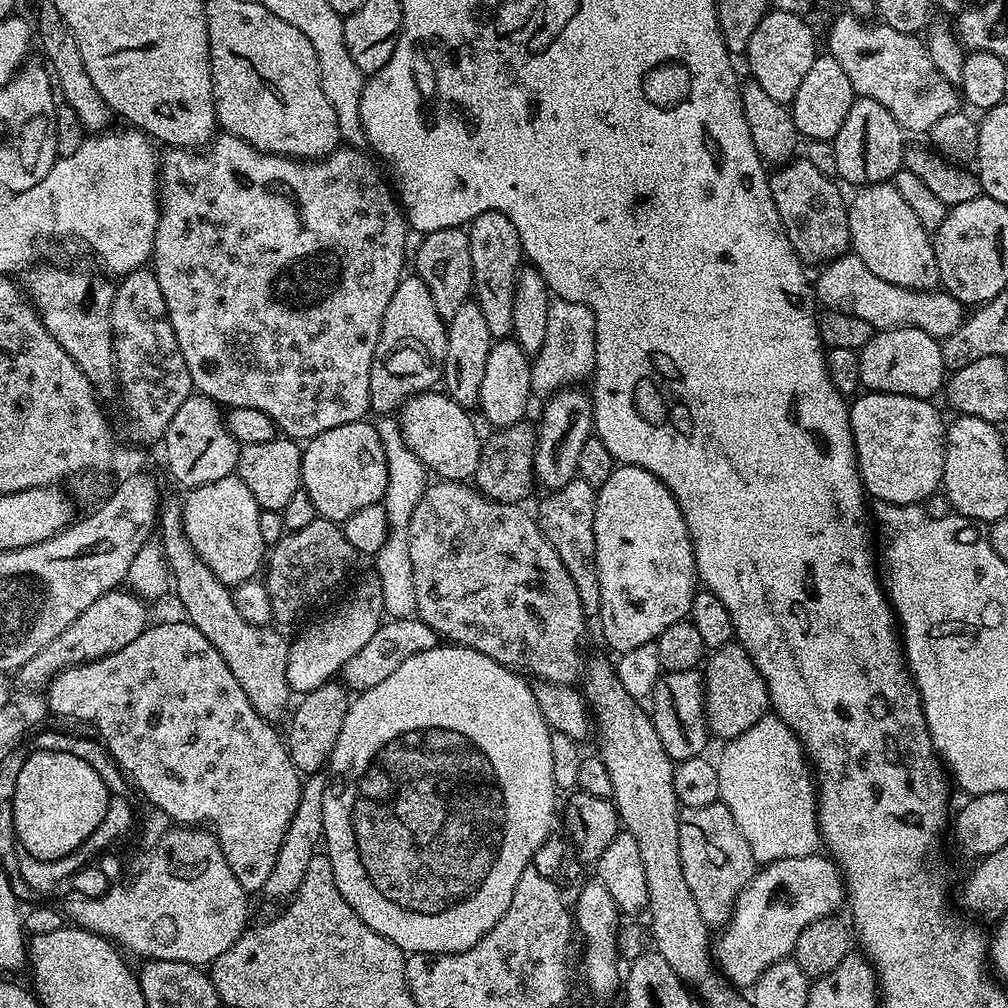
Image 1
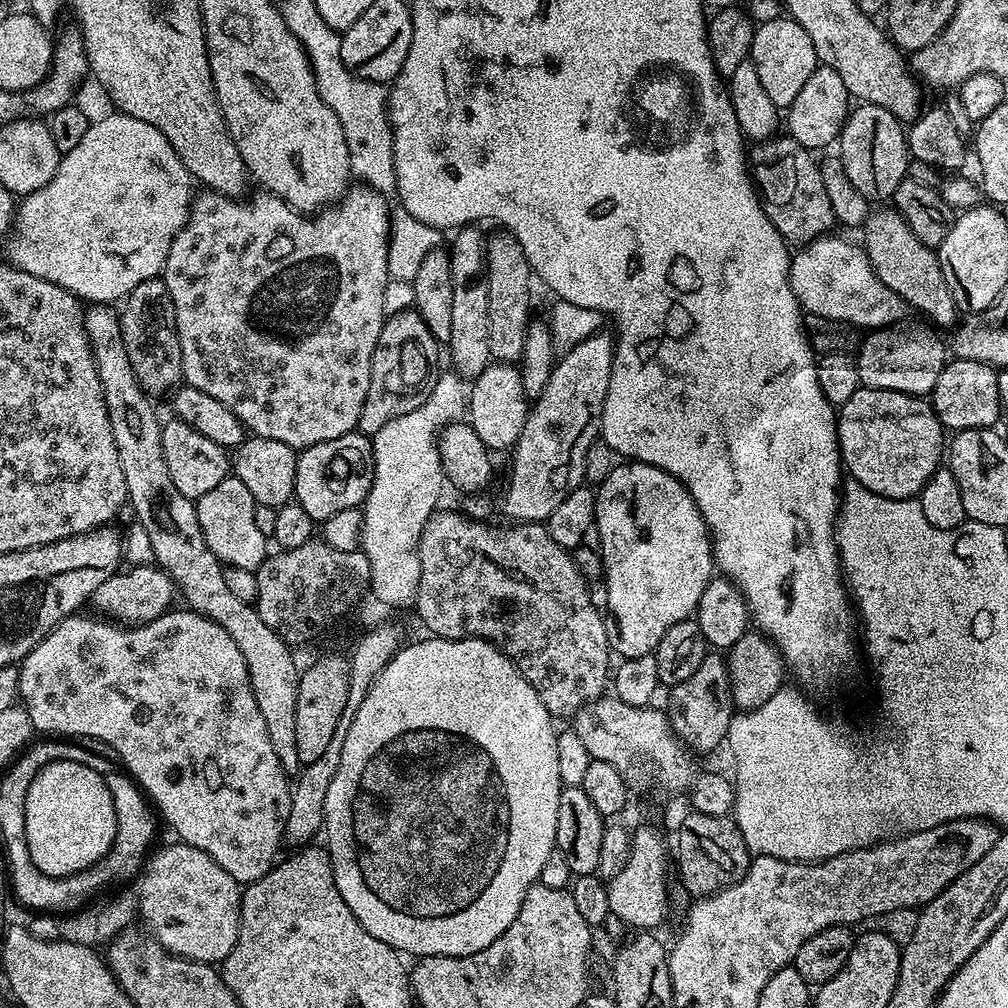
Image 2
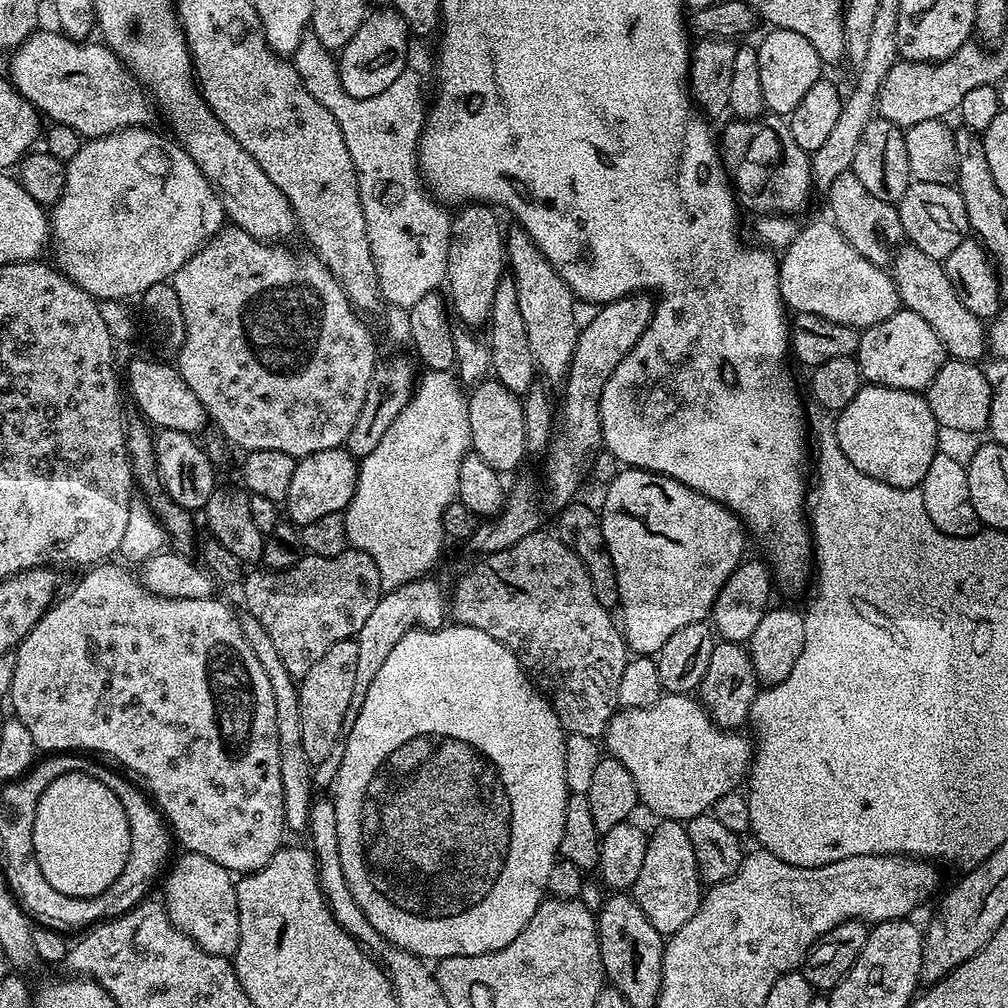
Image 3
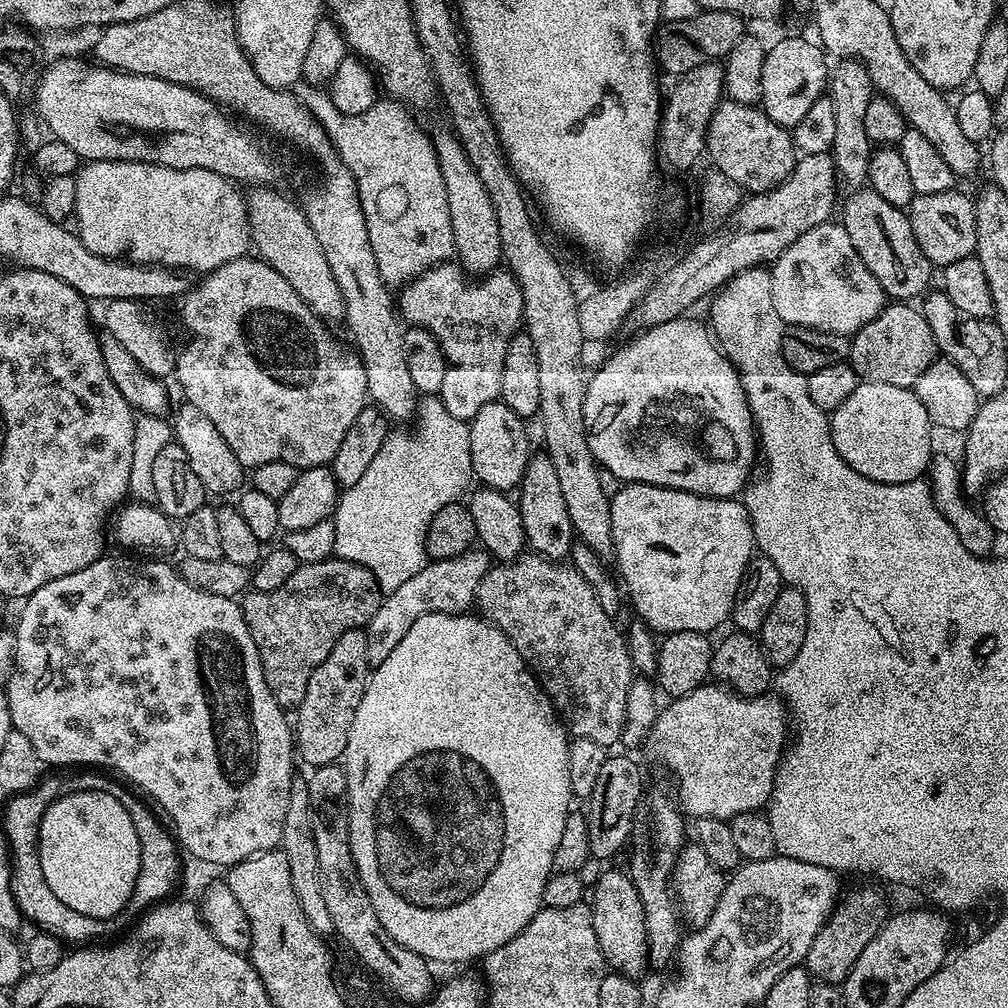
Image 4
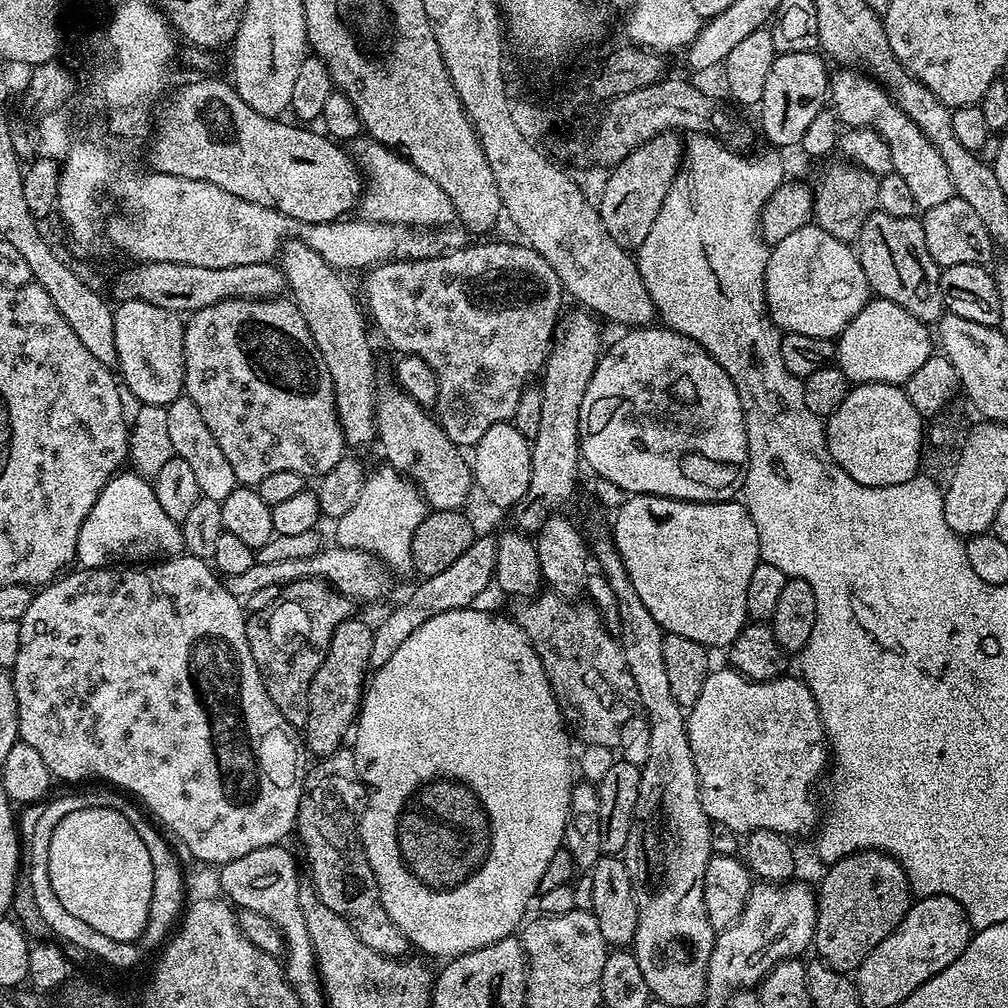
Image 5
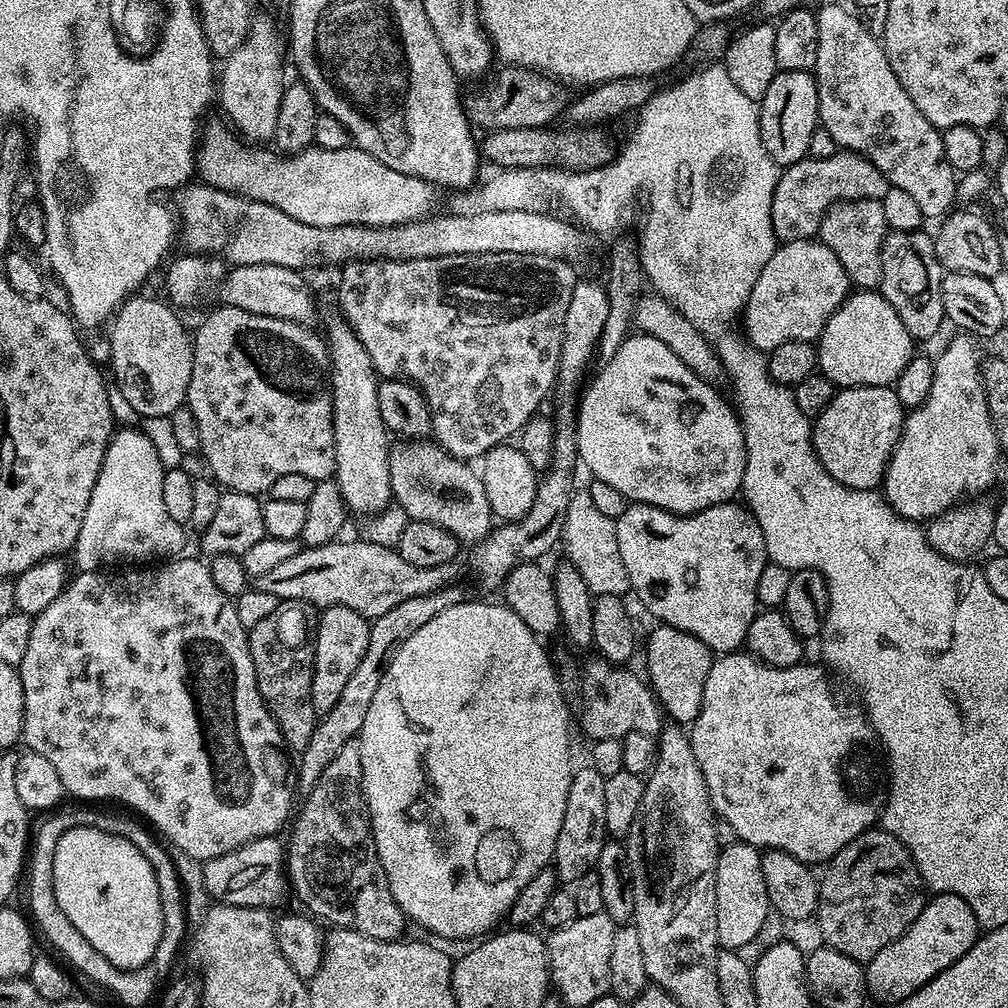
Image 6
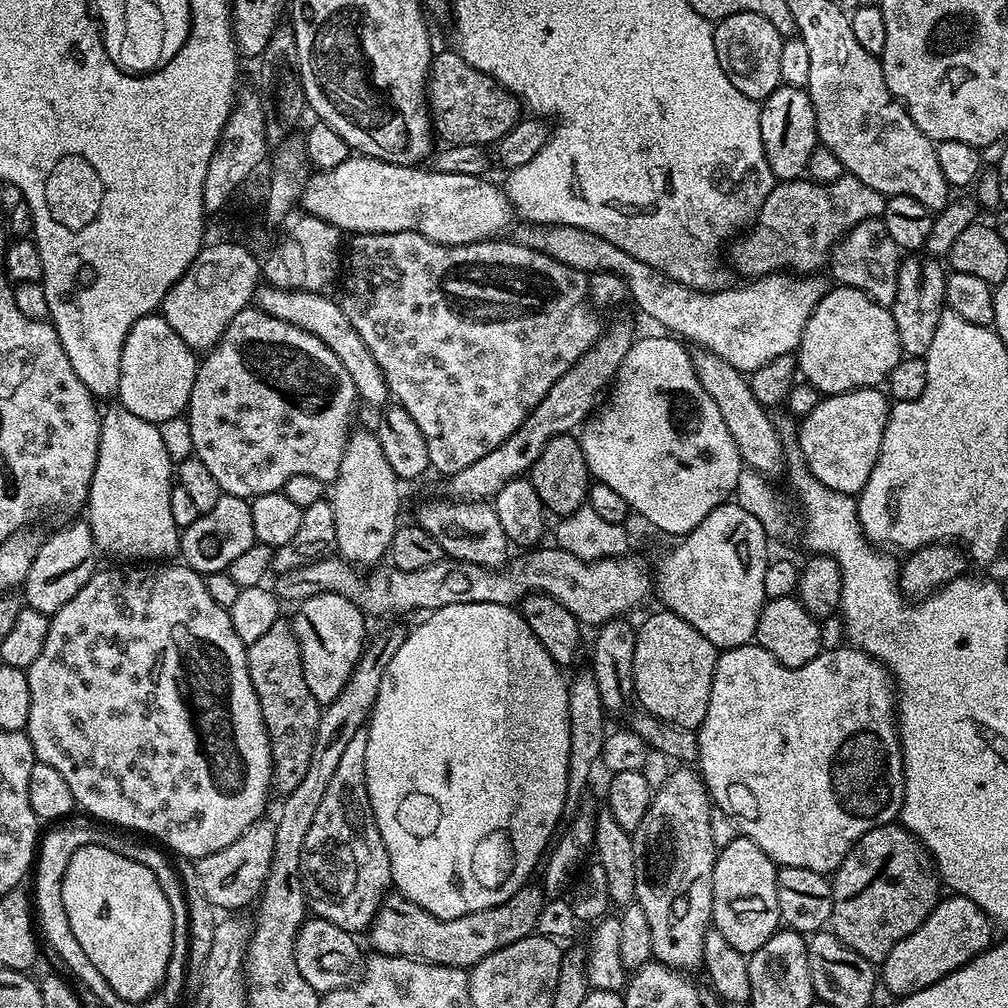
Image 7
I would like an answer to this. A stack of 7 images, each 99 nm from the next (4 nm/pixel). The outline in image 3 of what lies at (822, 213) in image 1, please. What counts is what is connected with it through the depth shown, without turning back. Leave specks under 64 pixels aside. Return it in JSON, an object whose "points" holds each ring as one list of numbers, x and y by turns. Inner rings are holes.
{"points":[[775,114,732,122,736,128,744,128,744,156,740,156,740,160,728,156,724,170,734,185,739,207,749,208,760,216,792,216,802,211,808,204,808,195,814,192,812,161,809,153,794,142,787,123]]}

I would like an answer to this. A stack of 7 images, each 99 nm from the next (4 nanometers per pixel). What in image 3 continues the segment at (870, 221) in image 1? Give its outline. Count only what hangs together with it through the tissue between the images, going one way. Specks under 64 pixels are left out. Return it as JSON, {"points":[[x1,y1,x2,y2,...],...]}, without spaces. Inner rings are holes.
{"points":[[900,246,895,249,890,261,890,275,896,283,896,295,905,309,918,318,923,318,938,334,938,342,942,342,945,353,954,360,983,361,986,356,986,324,979,316,970,314,966,306,962,306,962,298,950,286,950,278,946,278,946,270,941,261,930,258,930,254,922,254,922,250,911,246]]}

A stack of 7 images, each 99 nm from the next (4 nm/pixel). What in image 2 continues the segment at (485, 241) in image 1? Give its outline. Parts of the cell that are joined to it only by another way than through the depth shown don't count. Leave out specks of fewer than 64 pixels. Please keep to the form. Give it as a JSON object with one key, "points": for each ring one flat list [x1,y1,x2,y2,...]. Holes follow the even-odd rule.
{"points":[[496,230,493,236,487,237,486,258,484,259,484,281,490,310,490,354,492,360,502,364,516,364,522,354,522,346,526,346,526,330,530,323,528,311,532,308,532,284,534,273,526,258,526,250,518,242,518,238,507,230]]}

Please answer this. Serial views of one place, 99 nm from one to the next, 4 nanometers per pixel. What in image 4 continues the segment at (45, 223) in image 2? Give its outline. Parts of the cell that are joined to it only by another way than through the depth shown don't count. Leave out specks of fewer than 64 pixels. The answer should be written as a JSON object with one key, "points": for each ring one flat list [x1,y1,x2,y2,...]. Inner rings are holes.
{"points":[[89,160,75,177,74,228,86,250,94,254,111,260,131,260,133,264,183,268,199,274,207,274,226,262,249,255,252,228,248,224,245,197,233,181,214,174,214,170,178,170,137,160]]}

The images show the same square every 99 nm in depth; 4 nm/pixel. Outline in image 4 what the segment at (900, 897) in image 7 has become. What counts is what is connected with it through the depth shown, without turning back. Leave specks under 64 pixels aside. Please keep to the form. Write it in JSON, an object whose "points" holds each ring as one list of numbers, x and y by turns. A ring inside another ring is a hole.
{"points":[[864,884,861,888,850,889,849,892,847,889,836,901,836,909,832,911,822,930,818,930,808,951,806,967,813,981,825,980,828,984,843,985,854,962,858,962,862,950,870,946,889,915,888,900,874,885]]}

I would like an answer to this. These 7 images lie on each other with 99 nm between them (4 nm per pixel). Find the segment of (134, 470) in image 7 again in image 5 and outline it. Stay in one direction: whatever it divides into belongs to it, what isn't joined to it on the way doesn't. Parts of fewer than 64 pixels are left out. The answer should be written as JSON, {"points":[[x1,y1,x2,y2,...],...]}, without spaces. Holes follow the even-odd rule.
{"points":[[126,470,108,480,91,507,79,531,76,560,83,569,104,568,121,562,172,559,183,549,180,524,159,505,151,483,139,473]]}

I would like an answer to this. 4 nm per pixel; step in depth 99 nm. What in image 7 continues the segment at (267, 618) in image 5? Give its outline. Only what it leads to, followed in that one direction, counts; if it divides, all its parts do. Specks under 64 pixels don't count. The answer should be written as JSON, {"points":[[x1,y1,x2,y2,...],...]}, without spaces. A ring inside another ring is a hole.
{"points":[[287,619,276,620,274,626,270,626,270,630,258,638,258,642,247,645,247,650,250,682,258,694,268,741,272,747,274,788,280,791,281,797,285,797,292,793,298,782,302,782,306,766,310,766,322,705,316,701,314,694,310,694,310,686,306,686,300,644]]}

